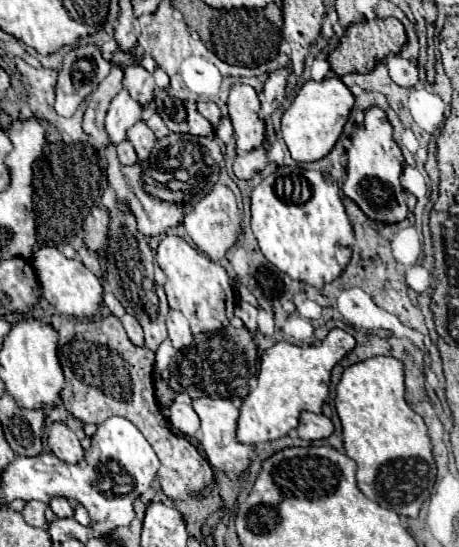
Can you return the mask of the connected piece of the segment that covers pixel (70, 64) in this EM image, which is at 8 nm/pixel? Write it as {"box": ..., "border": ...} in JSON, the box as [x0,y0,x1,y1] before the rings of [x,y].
{"box":[55,44,111,116],"border":[[[77,44],[63,58],[63,68],[55,88],[55,112],[59,116],[73,116],[79,104],[109,74],[109,68],[111,66],[101,58],[101,50],[97,46],[85,44],[79,48]]]}

